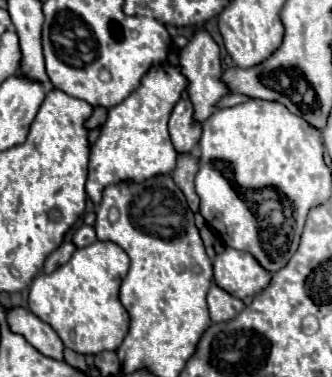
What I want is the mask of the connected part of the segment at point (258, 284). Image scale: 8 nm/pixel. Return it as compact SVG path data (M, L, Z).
M226 248L214 258L214 282L234 298L244 300L266 288L270 276L252 254Z

